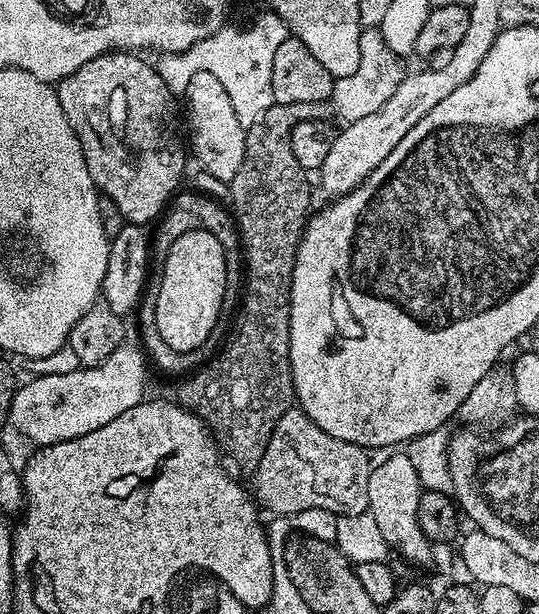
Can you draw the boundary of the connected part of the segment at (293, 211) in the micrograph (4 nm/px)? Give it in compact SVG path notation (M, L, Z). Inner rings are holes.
M270 107L251 127L245 128L246 138L250 140L250 155L244 153L243 164L228 183L229 206L232 208L244 256L240 311L241 314L250 315L250 323L240 324L238 331L231 333L226 347L224 343L213 359L187 374L179 382L183 383L179 385L176 396L181 406L200 417L210 428L214 441L228 460L229 466L235 472L246 473L253 473L260 465L260 457L264 457L264 449L268 449L268 441L280 417L284 417L286 410L296 403L290 364L290 282L298 246L302 240L302 230L312 211L312 207L306 204L307 176L292 153L293 127L286 127L285 133L272 133L272 117L273 109Z

